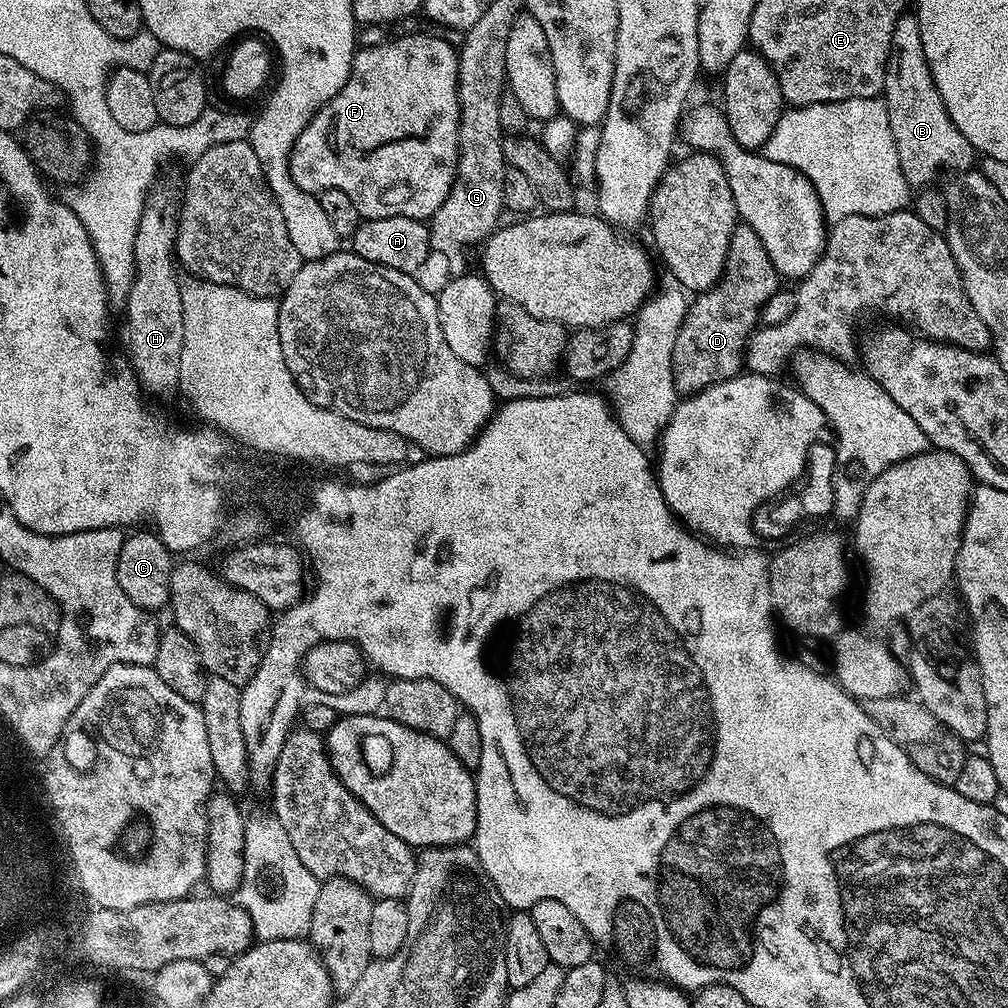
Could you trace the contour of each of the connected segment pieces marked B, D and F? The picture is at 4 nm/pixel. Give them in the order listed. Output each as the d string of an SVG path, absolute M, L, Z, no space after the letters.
M900 15L894 26L882 99L888 107L890 134L894 134L894 142L898 146L898 162L909 189L927 189L931 185L928 183L939 172L952 171L952 174L959 174L973 167L974 149L970 142L966 142L962 130L954 126L942 102L942 94L938 94L938 86L934 86L934 78L922 50L920 21L915 15Z
M737 223L730 234L730 246L726 254L724 272L720 280L709 292L701 292L689 303L688 313L678 332L678 340L674 347L673 376L677 393L690 397L695 392L706 390L715 384L729 380L741 371L744 362L744 346L749 336L756 331L760 312L768 299L775 292L781 291L782 277L776 272L766 246L762 244L758 234L746 223Z
M424 32L361 47L352 60L346 86L316 111L306 130L298 134L298 142L294 142L288 165L296 185L313 194L342 190L358 206L358 214L364 220L405 216L431 221L442 202L446 202L456 177L459 61L454 44Z

